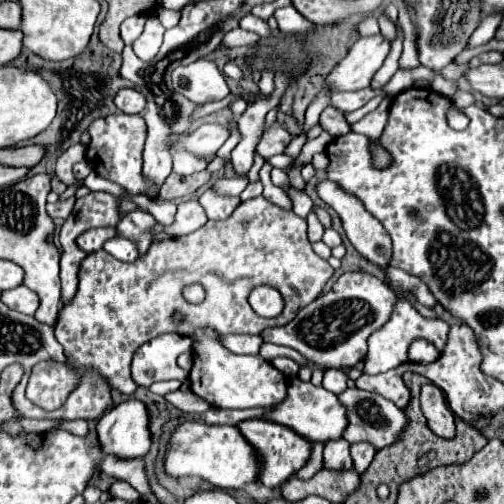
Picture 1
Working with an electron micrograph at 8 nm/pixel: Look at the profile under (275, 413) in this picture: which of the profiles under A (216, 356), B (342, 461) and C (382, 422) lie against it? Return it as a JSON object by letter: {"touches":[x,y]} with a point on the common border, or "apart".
{"A":{"touches":[280,400]},"B":{"touches":[332,438]},"C":{"touches":[345,415]}}

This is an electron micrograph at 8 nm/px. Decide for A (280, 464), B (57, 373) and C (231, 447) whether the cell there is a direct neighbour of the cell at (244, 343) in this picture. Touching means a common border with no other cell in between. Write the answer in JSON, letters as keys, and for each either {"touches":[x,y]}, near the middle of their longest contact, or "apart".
{"A":"apart","B":{"touches":[240,333]},"C":"apart"}

